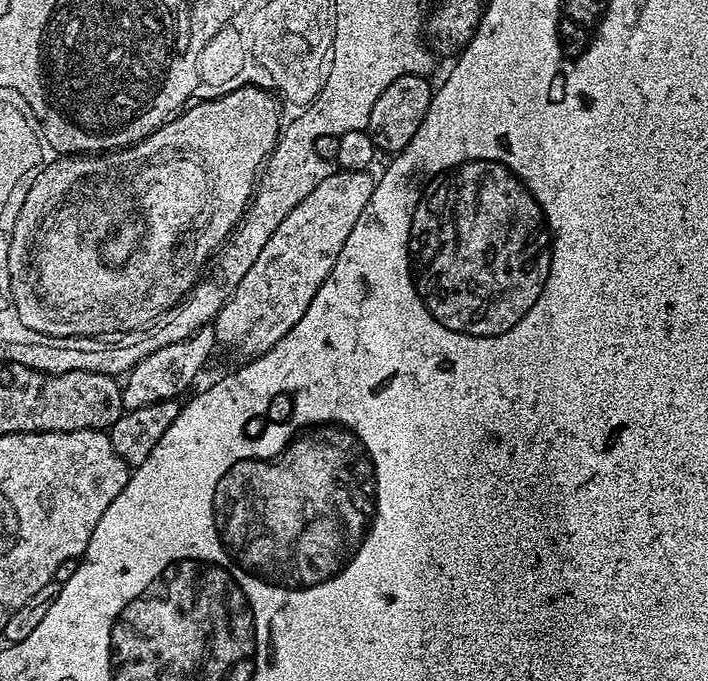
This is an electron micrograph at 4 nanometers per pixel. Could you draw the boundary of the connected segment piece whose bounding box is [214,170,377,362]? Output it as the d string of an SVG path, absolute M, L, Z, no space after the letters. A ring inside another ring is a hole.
M333 170L286 214L286 222L270 234L270 242L266 242L246 278L238 282L234 294L216 315L216 342L221 349L229 348L247 362L266 354L274 342L286 338L298 318L306 314L310 302L314 302L314 294L334 270L334 262L338 262L338 254L342 254L342 246L350 238L350 230L354 230L354 222L366 210L377 181L372 175L371 171Z

